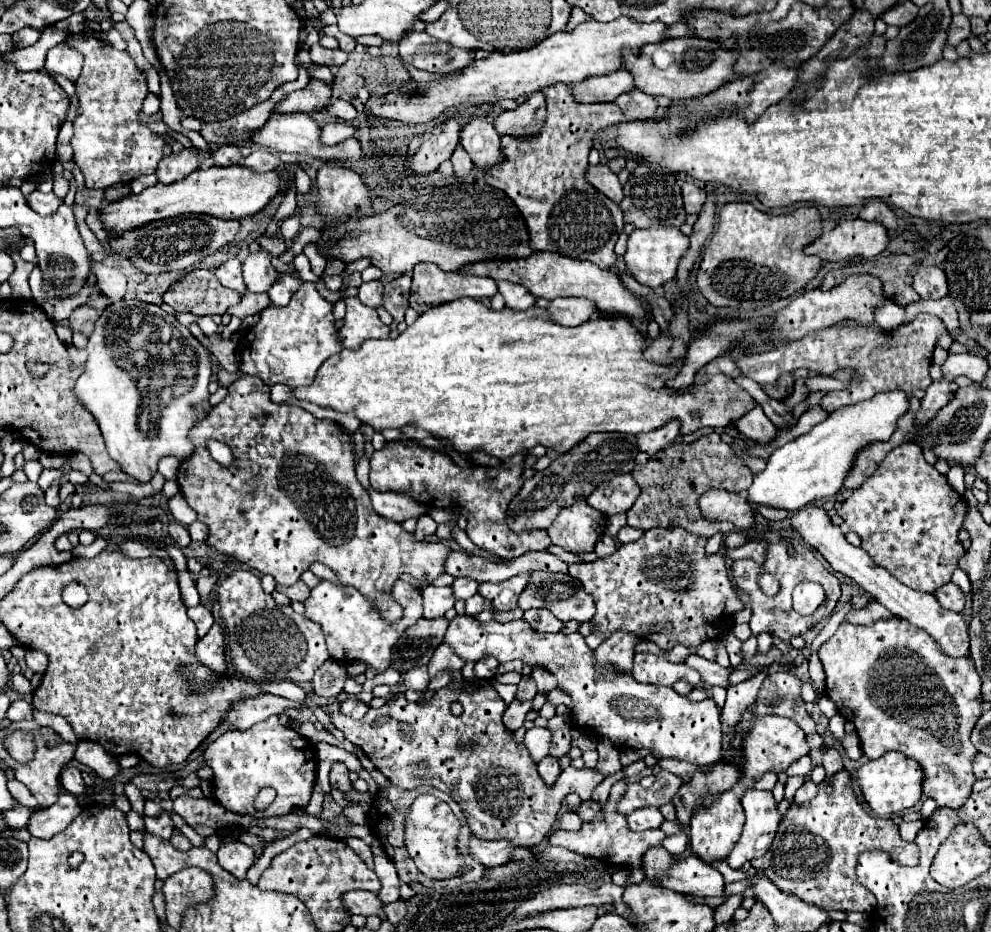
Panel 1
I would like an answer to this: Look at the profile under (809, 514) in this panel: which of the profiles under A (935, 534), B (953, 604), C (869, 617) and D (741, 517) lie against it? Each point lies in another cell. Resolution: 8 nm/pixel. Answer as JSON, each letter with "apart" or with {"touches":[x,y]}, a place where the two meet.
{"A":{"touches":[892,574]},"B":{"touches":[943,606]},"C":{"touches":[885,606]},"D":"apart"}

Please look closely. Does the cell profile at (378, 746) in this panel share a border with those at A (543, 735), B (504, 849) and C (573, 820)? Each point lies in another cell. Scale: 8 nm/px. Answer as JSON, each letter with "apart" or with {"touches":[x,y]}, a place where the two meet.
{"A":{"touches":[529,753]},"B":{"touches":[493,839]},"C":{"touches":[556,817]}}

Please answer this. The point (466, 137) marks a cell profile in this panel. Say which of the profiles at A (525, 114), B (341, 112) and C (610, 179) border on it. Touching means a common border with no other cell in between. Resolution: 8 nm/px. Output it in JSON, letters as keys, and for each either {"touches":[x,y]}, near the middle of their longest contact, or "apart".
{"A":{"touches":[496,130]},"B":"apart","C":"apart"}

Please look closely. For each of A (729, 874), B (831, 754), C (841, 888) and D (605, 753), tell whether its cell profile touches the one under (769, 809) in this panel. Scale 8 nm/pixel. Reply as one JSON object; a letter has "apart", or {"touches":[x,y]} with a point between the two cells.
{"A":{"touches":[731,866]},"B":"apart","C":{"touches":[770,844]},"D":"apart"}

